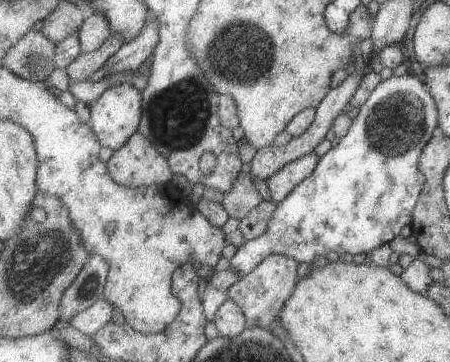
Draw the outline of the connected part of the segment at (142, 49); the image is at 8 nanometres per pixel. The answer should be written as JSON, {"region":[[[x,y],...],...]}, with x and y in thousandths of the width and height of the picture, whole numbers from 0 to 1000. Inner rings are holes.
{"region":[[[336,50],[307,102],[267,124],[262,138],[240,157],[240,171],[229,182],[231,210],[302,196],[302,188],[336,155],[349,110],[349,58]]]}

